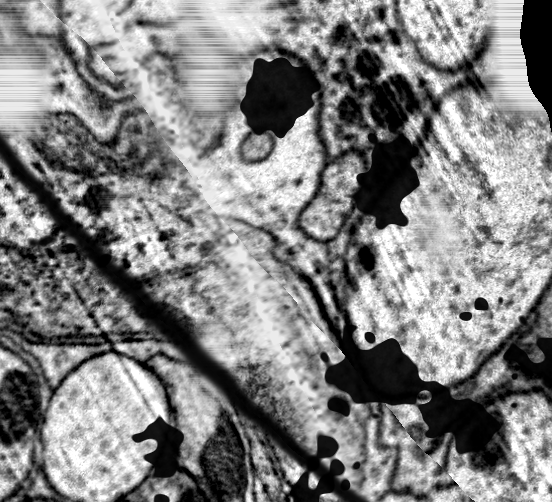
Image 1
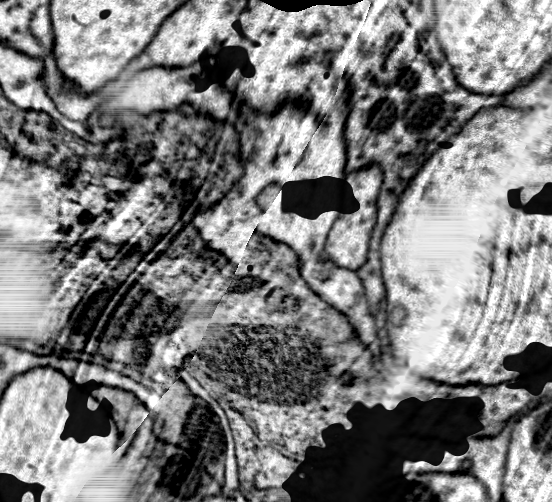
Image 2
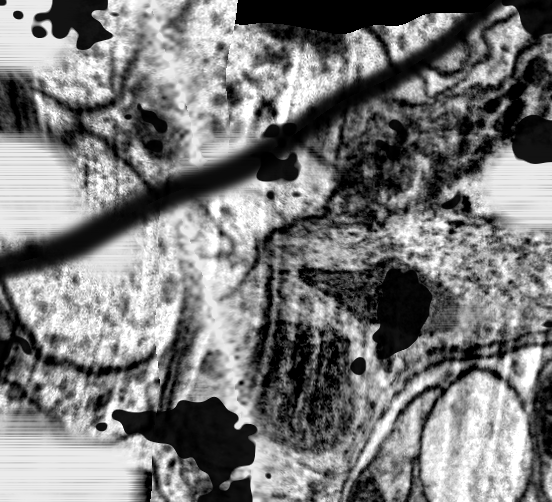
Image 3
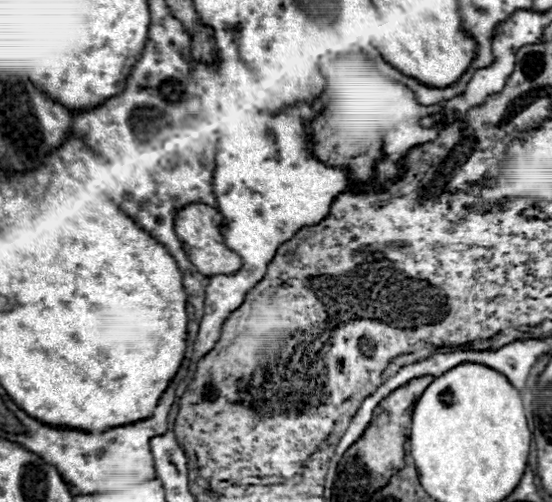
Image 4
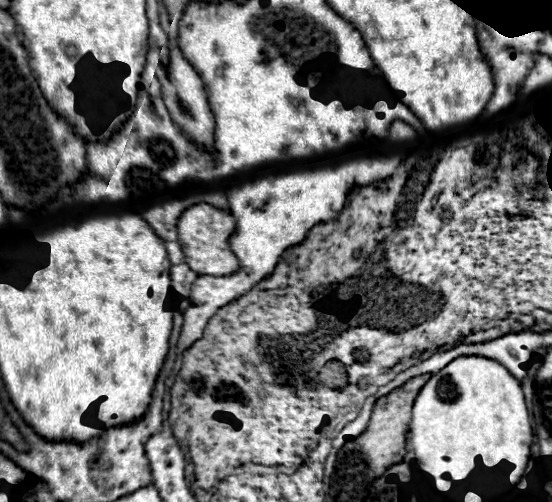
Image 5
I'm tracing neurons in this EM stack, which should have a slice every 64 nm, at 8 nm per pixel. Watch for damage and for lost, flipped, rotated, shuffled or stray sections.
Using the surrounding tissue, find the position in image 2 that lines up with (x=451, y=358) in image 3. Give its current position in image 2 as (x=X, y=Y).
(x=73, y=361)

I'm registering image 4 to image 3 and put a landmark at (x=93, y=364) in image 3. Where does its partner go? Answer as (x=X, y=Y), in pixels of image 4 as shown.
(x=90, y=419)

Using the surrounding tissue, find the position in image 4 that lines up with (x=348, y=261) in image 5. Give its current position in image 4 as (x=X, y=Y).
(x=346, y=257)

